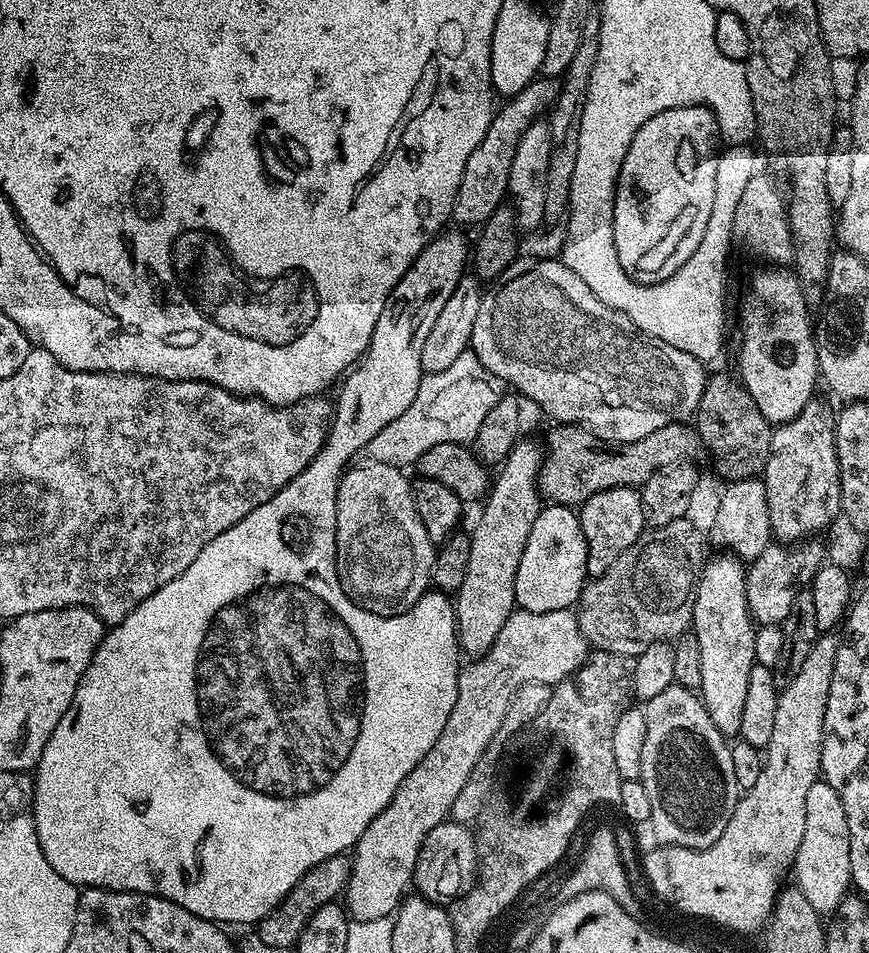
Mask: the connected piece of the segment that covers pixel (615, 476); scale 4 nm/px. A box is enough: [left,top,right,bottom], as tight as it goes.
[538,422,698,506]

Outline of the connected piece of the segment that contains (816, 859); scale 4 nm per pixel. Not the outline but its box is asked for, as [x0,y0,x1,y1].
[794,778,852,914]

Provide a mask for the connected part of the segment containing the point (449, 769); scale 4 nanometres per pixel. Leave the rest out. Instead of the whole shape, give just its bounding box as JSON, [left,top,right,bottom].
[346,608,590,920]

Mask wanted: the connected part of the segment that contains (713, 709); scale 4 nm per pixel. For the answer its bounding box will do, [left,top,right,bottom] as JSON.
[690,554,757,738]

